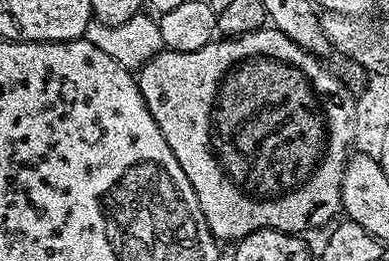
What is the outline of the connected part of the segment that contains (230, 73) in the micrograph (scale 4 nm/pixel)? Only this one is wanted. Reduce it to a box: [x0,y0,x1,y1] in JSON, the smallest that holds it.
[137,27,357,243]

